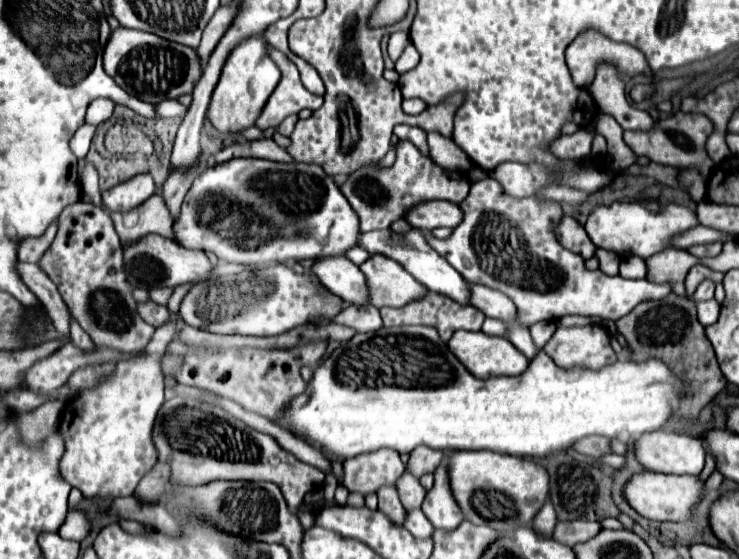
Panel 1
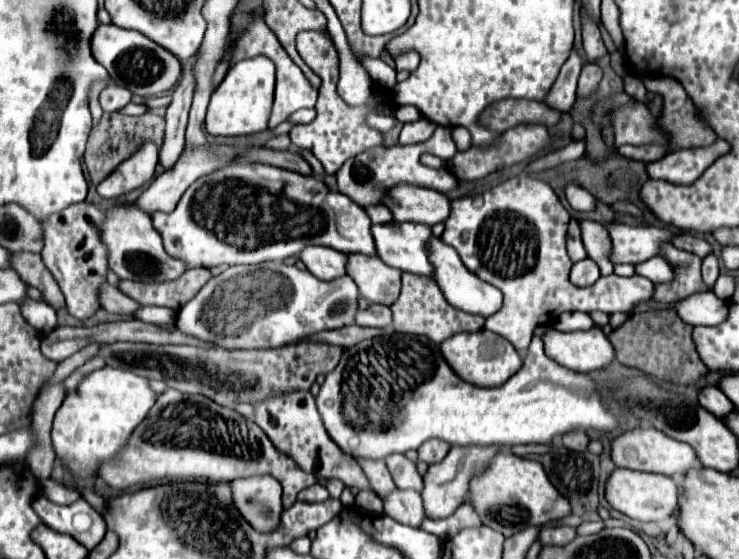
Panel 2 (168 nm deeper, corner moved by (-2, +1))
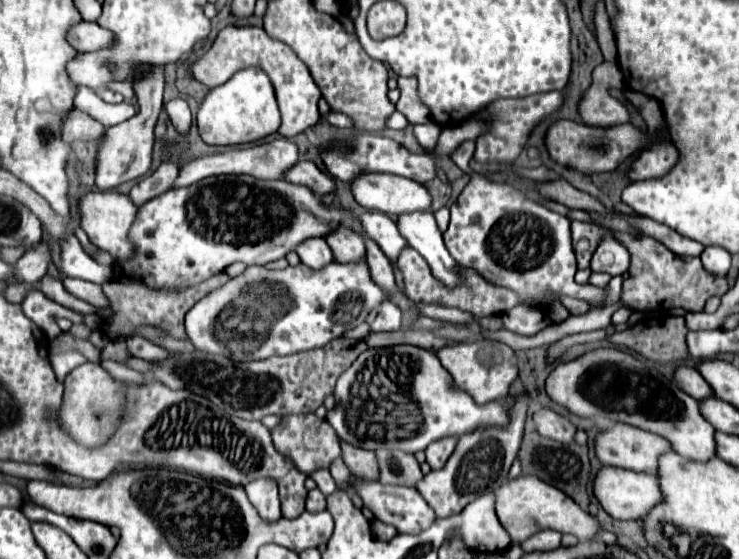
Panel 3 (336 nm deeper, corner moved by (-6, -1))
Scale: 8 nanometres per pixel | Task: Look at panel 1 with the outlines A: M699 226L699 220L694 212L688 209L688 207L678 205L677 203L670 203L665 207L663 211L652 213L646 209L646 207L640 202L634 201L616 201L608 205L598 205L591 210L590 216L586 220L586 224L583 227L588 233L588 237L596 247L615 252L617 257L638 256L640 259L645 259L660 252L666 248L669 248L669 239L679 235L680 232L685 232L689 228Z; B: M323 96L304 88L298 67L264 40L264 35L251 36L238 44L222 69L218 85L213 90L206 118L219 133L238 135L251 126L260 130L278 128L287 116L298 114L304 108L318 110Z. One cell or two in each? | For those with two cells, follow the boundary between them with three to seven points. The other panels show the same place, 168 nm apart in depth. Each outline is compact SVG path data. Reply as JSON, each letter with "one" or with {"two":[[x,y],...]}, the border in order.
{"A":"one","B":{"two":[[266,42],[267,54],[275,63],[280,76],[256,118],[255,125]]}}

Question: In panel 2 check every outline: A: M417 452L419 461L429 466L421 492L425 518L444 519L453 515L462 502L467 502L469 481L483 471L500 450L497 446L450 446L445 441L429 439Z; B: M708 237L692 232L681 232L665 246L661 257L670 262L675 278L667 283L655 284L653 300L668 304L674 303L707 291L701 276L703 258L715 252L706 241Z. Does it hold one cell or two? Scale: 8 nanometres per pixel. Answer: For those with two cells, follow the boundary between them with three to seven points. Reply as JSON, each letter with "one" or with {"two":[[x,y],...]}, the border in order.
{"A":{"two":[[451,446],[442,460],[428,465]]},"B":{"two":[[670,244],[693,252],[702,258]]}}

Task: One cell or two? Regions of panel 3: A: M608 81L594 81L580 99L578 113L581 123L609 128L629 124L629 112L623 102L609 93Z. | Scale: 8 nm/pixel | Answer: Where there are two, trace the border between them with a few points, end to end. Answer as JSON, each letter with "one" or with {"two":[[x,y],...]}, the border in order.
{"A":"one"}

